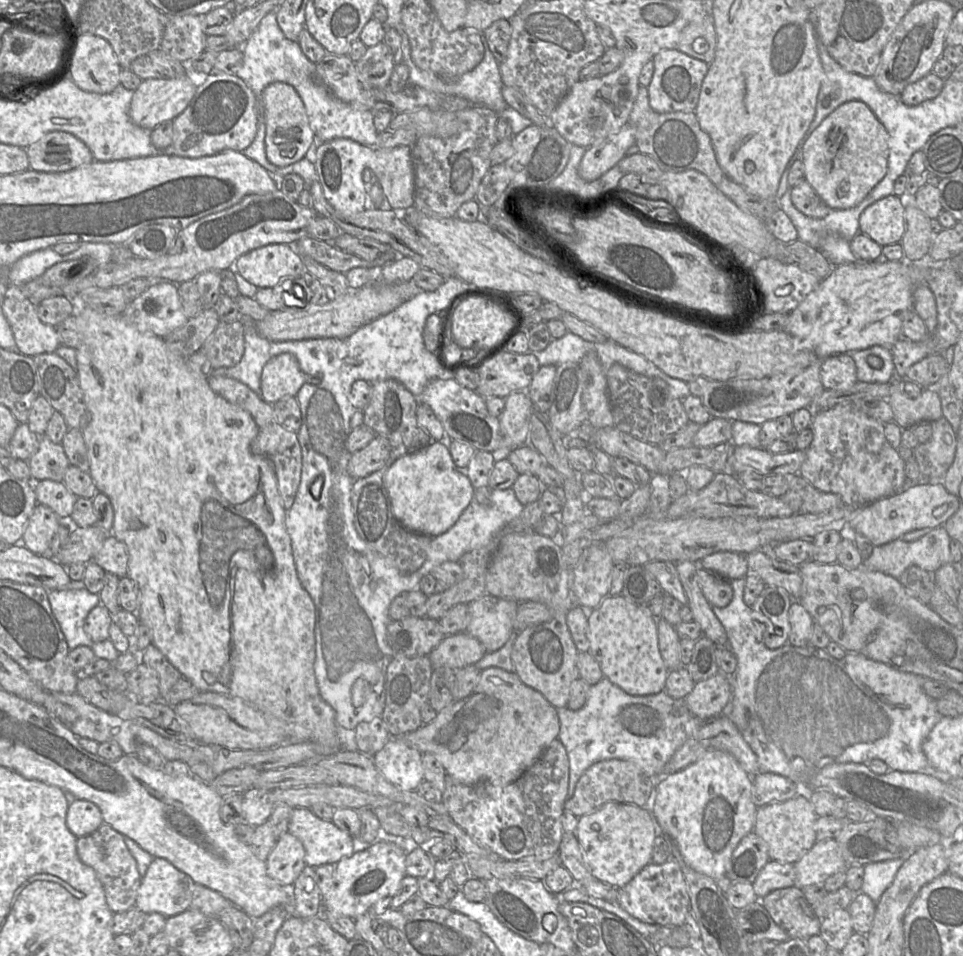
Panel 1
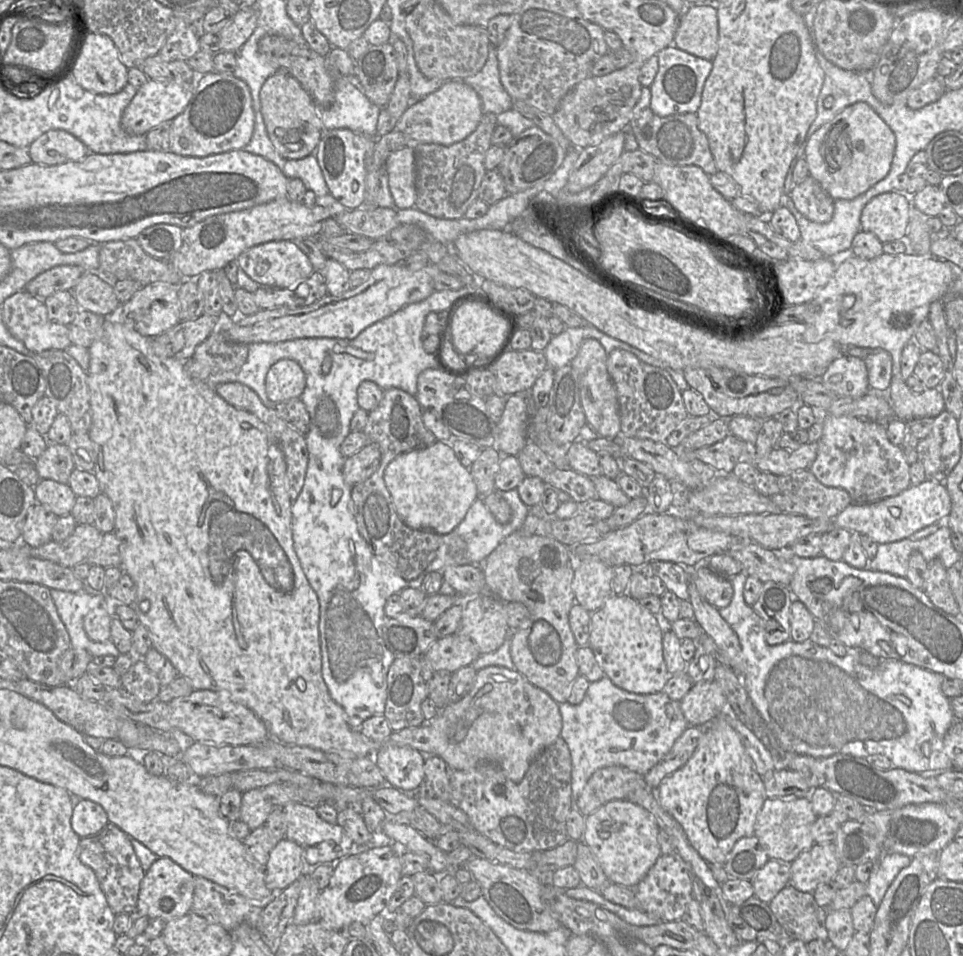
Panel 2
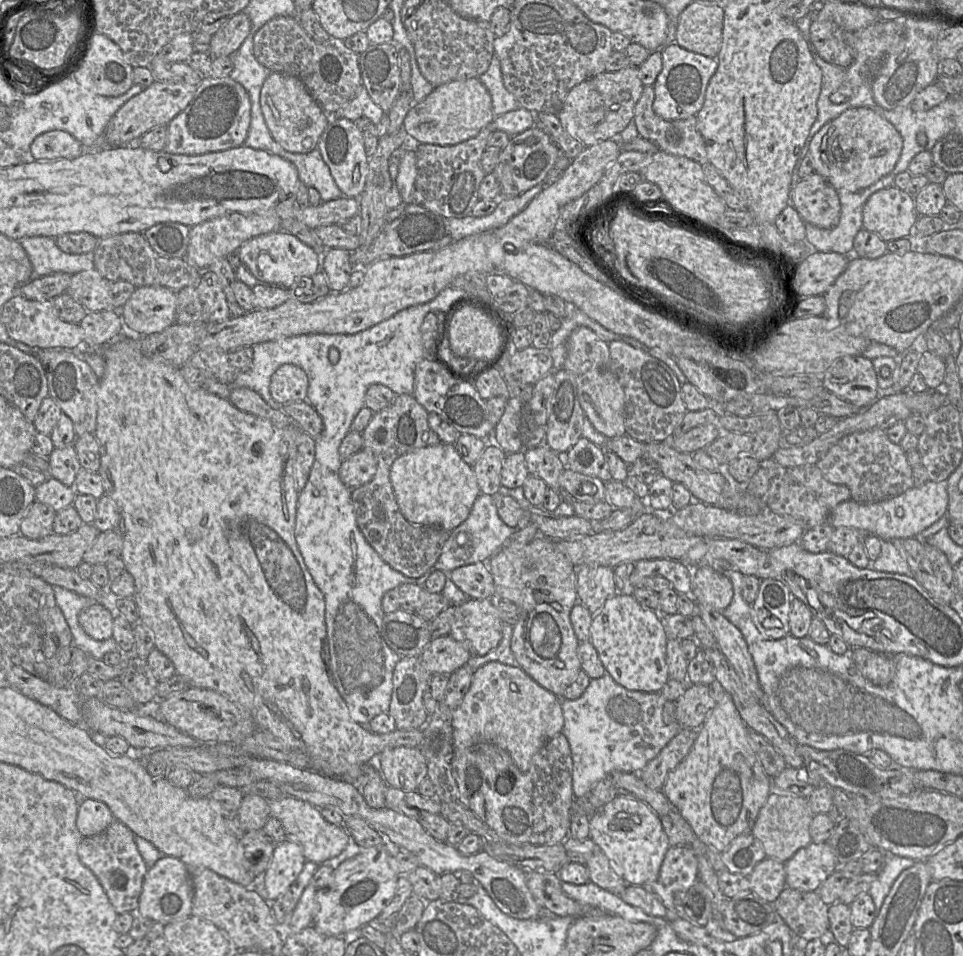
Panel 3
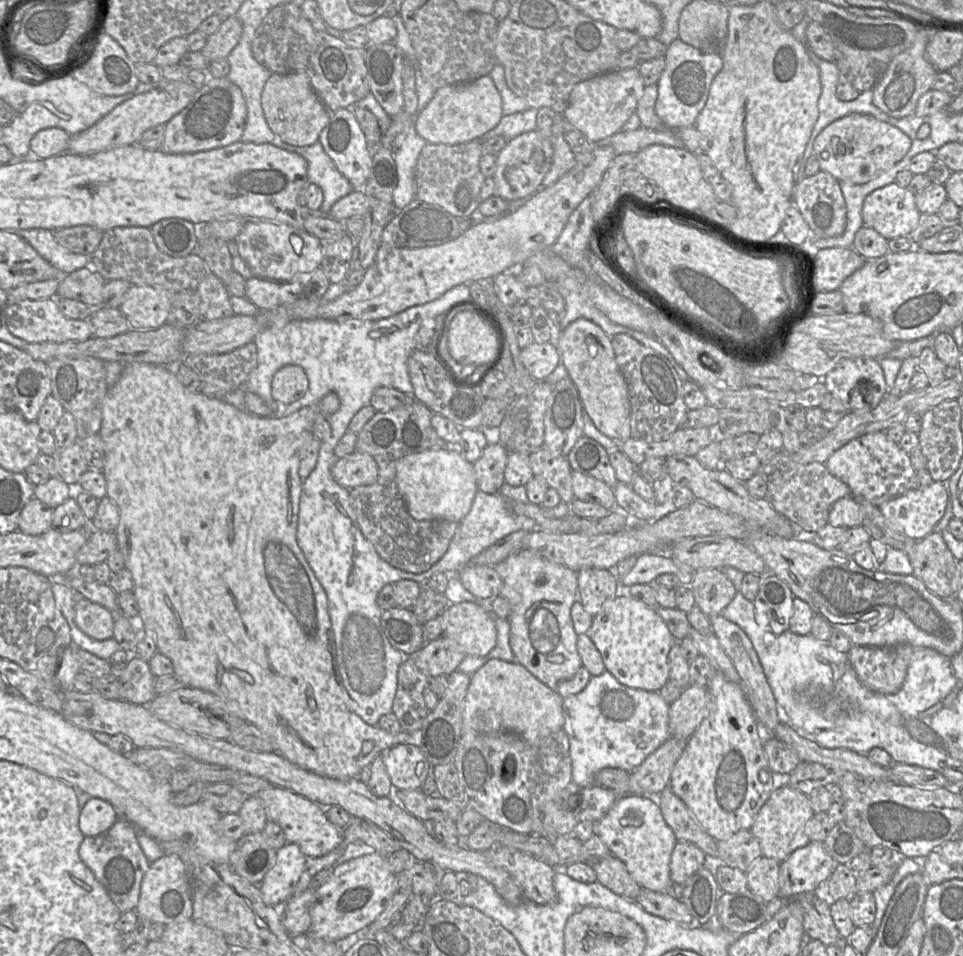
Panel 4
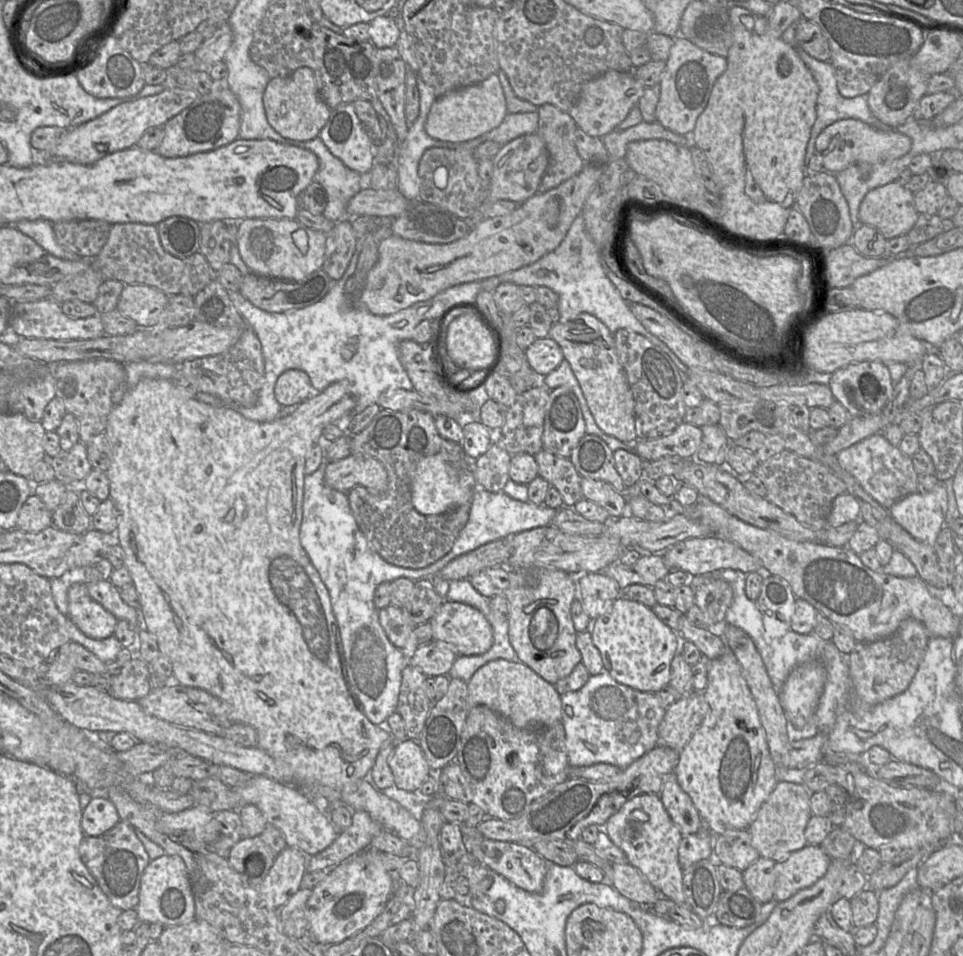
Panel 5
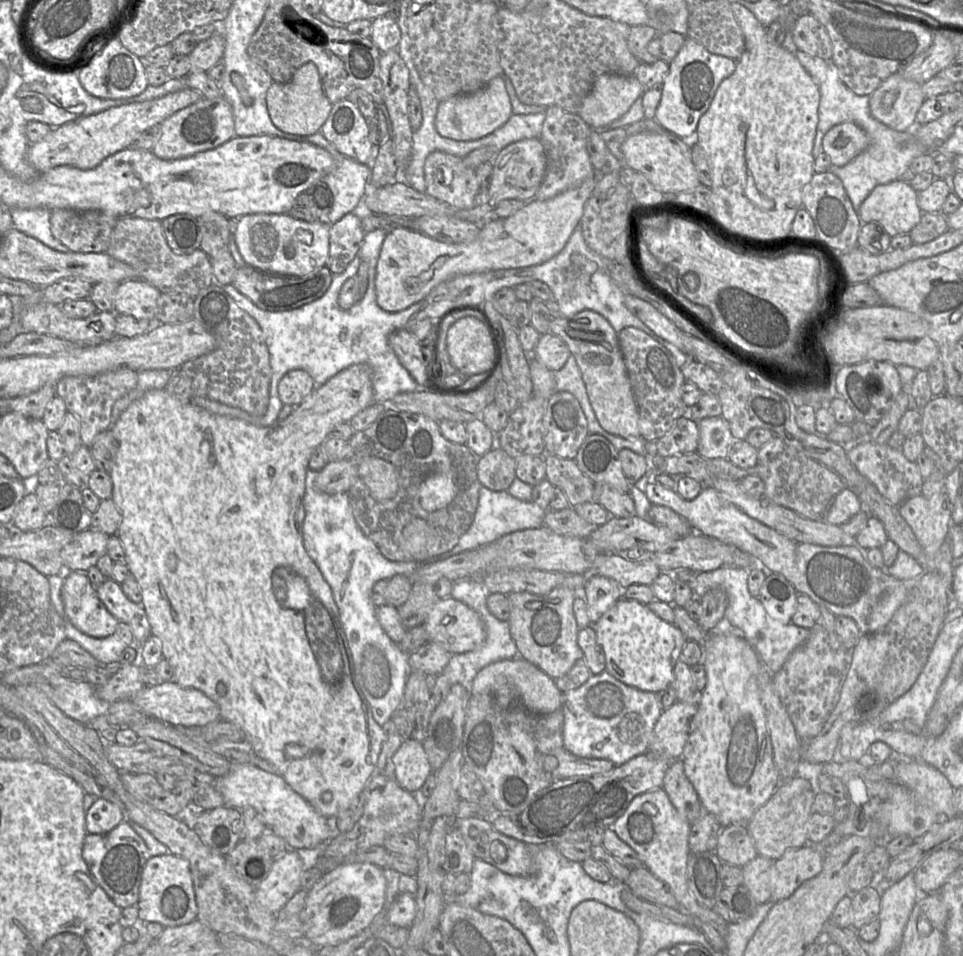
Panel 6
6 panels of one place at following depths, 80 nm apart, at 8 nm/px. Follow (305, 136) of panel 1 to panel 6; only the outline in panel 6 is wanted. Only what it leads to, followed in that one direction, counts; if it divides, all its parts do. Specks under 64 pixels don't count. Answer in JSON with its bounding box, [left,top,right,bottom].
[266,62,332,136]

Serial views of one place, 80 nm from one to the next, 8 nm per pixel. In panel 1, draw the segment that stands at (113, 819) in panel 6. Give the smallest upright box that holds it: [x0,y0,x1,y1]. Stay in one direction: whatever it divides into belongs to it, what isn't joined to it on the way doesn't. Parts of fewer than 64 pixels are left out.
[66,799,103,838]

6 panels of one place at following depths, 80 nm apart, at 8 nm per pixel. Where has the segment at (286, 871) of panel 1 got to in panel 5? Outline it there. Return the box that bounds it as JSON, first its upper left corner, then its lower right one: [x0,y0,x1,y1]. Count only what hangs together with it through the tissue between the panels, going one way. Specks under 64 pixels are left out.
[258,846,306,911]

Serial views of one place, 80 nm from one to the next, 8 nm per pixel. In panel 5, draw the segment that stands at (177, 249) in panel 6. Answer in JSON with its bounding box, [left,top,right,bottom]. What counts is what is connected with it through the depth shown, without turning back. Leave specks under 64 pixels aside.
[157,216,200,258]

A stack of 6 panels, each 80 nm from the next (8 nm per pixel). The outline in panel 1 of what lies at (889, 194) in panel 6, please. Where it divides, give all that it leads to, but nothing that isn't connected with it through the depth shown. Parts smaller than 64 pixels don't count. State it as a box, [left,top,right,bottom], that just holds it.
[859,194,914,247]

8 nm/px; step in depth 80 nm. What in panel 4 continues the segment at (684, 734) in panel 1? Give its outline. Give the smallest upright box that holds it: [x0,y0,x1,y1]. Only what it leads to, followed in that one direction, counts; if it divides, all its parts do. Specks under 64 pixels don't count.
[563,670,671,787]

